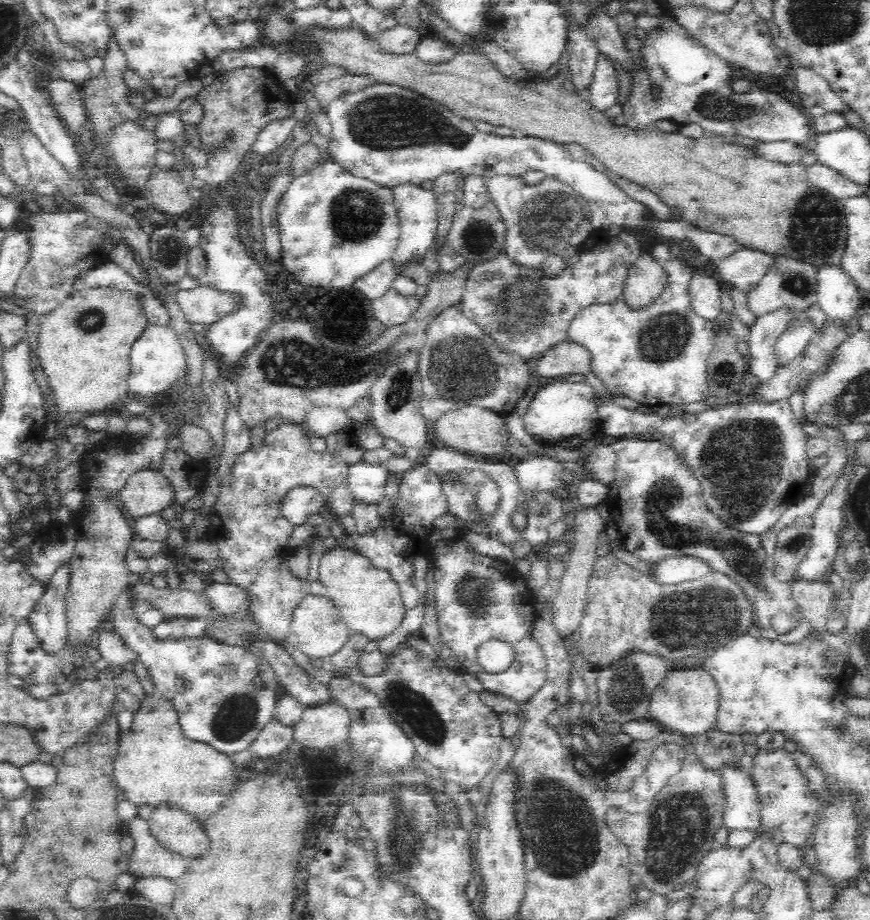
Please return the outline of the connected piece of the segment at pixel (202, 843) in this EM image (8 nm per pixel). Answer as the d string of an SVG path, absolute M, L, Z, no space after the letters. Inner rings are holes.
M160 805L153 809L151 820L147 823L152 836L158 841L162 848L179 854L187 862L203 857L208 852L208 838L204 834L203 826L192 822L193 818L181 810L172 806Z

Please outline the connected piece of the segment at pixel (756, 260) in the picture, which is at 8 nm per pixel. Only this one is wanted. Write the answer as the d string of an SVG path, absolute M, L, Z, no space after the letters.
M737 247L728 254L713 259L715 277L721 284L731 284L746 294L754 291L772 264L771 256L748 247Z

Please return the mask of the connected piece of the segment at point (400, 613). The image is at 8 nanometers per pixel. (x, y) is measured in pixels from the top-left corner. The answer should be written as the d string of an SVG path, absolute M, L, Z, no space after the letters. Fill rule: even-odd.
M337 545L319 556L318 570L319 581L328 588L328 599L340 611L350 634L361 634L375 645L401 626L407 610L402 606L398 587L389 574L372 566L364 555Z

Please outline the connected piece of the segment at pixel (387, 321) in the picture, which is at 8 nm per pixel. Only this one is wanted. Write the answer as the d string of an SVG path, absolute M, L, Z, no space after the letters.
M392 286L380 298L375 298L371 302L373 318L389 327L406 322L414 314L419 298L404 296Z

